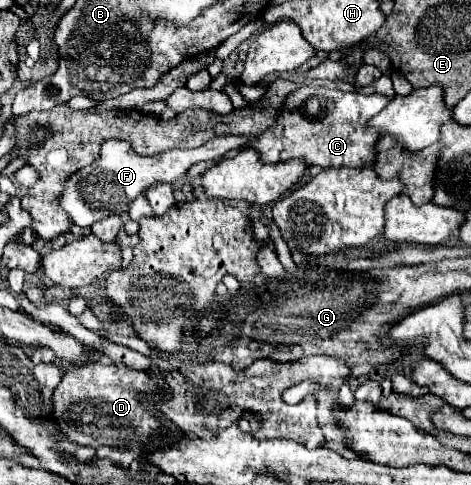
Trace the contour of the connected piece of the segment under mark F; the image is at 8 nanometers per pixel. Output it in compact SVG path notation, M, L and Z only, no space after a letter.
M216 137L196 149L188 149L188 151L186 149L170 149L160 155L138 157L126 141L108 139L102 145L100 159L88 167L84 167L82 171L74 173L74 177L68 179L66 189L62 193L64 199L60 201L60 205L62 205L62 209L66 209L66 213L70 213L70 217L74 219L74 223L78 227L90 227L92 223L96 223L112 213L122 213L122 209L126 205L130 205L130 201L134 201L144 189L152 187L154 183L158 183L158 181L174 183L194 163L220 159L232 149L244 149L246 141L250 141L250 139L246 139L246 137Z

